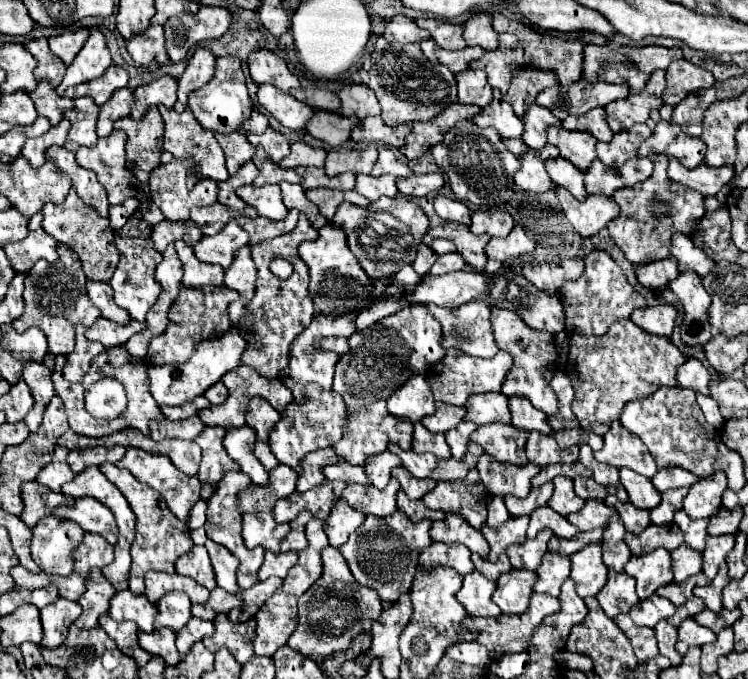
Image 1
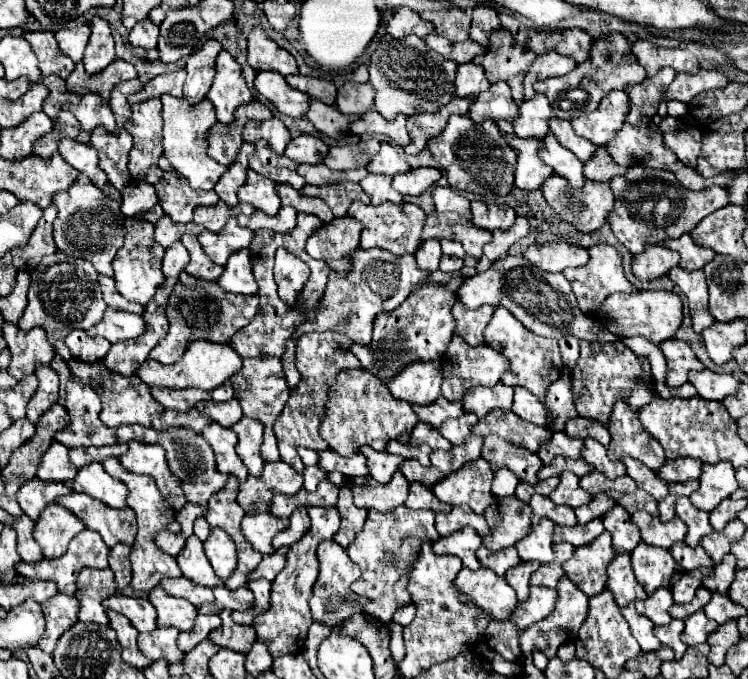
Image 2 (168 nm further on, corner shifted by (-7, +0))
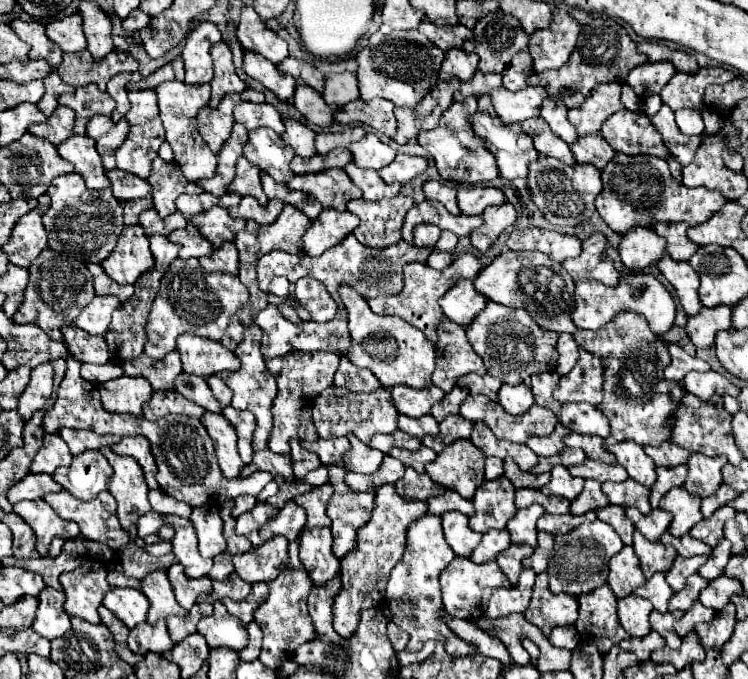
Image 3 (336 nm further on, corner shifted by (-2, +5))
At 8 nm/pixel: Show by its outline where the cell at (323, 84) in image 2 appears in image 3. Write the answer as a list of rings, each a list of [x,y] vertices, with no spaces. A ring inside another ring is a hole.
[[[289,56],[289,58],[285,58],[283,62],[279,62],[277,68],[279,68],[283,74],[291,74],[299,84],[305,84],[305,86],[311,86],[311,88],[317,90],[317,92],[323,92],[325,76],[323,76],[313,64]]]

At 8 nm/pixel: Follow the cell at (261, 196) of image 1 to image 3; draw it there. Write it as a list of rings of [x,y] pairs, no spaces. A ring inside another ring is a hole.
[[[243,156],[237,160],[237,174],[229,184],[229,192],[237,192],[241,196],[253,196],[261,206],[267,206],[269,198],[261,190],[261,170],[247,162]]]

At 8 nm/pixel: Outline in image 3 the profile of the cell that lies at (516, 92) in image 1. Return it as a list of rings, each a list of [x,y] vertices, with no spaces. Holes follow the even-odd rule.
[[[553,8],[553,22],[547,30],[535,30],[529,38],[529,52],[533,58],[533,70],[543,72],[561,68],[577,42],[581,26],[565,12],[565,8]]]

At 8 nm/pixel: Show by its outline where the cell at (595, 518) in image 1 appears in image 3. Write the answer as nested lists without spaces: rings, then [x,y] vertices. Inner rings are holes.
[[[585,480],[585,488],[579,494],[579,498],[575,498],[571,502],[571,514],[573,516],[581,516],[589,510],[597,510],[609,504],[609,498],[601,492],[601,482],[597,480]]]

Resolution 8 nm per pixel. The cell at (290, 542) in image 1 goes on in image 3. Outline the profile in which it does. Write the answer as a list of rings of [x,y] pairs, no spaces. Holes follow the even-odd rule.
[[[289,500],[281,510],[279,514],[259,532],[261,538],[267,542],[267,538],[275,538],[275,536],[285,536],[289,542],[295,540],[299,536],[299,532],[303,530],[305,526],[305,510],[295,504],[293,500]]]

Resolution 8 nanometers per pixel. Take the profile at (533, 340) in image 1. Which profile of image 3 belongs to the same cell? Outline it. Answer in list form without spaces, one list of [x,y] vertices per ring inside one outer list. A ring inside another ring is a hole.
[[[487,302],[487,308],[465,330],[475,352],[485,360],[487,372],[505,384],[523,384],[539,372],[553,372],[557,364],[557,332],[539,328],[523,308]]]

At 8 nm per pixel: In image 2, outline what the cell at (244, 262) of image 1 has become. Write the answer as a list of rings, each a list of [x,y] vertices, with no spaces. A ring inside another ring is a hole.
[[[234,251],[228,257],[228,263],[224,265],[224,273],[218,279],[218,285],[226,291],[242,293],[242,295],[256,295],[258,287],[252,275],[250,255],[246,251]]]

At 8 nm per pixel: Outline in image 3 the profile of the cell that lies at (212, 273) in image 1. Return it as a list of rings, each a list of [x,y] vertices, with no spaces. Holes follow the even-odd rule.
[[[189,222],[189,226],[185,230],[175,230],[167,238],[171,242],[181,244],[179,258],[183,258],[183,260],[187,260],[187,258],[203,258],[203,256],[213,252],[211,244],[201,234],[197,234],[197,230],[195,230],[195,226],[191,222]]]

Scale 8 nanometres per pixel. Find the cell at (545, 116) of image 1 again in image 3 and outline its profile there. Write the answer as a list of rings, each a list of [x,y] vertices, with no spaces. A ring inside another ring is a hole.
[[[527,86],[519,92],[509,92],[507,88],[491,92],[495,112],[503,124],[515,124],[529,118],[537,118],[541,102],[545,98],[547,92],[541,86]]]

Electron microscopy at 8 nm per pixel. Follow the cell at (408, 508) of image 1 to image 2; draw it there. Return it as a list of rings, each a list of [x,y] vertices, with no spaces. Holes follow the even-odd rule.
[[[418,481],[410,483],[410,493],[408,493],[408,499],[406,499],[404,505],[410,507],[410,509],[430,509],[434,513],[448,513],[452,509],[448,503],[440,503],[432,495],[432,491]]]

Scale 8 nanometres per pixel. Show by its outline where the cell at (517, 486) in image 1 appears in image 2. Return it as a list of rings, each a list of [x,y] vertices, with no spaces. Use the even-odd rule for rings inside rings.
[[[496,435],[484,437],[482,457],[492,465],[492,471],[498,471],[500,467],[510,469],[518,479],[536,485],[538,483],[538,471],[544,467],[540,457],[536,453],[524,451],[524,447],[516,447],[504,439],[498,439]]]

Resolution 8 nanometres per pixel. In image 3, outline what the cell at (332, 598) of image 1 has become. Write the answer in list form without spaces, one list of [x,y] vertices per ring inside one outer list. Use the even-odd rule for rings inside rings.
[[[315,528],[315,530],[301,530],[299,534],[299,558],[309,572],[309,578],[315,586],[325,586],[329,580],[339,576],[341,560],[335,558],[331,550],[331,530],[329,528]]]

